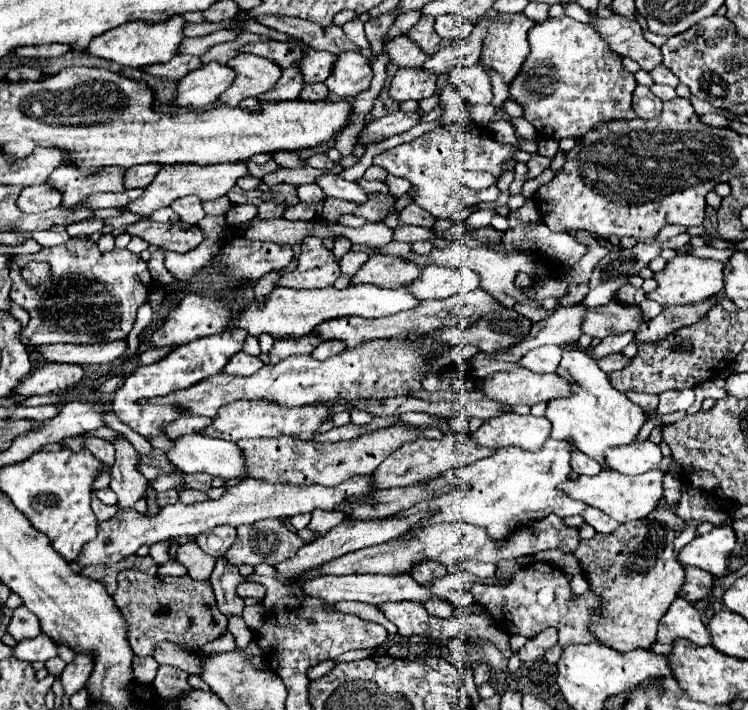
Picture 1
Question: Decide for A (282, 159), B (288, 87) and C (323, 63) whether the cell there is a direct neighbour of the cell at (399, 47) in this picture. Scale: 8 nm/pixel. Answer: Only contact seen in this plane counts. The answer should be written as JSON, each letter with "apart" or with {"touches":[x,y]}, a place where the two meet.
{"A":"apart","B":"apart","C":"apart"}

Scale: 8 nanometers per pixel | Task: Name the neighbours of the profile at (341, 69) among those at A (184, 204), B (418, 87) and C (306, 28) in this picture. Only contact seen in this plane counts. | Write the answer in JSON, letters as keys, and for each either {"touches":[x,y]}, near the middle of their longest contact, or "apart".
{"A":"apart","B":"apart","C":{"touches":[348,51]}}

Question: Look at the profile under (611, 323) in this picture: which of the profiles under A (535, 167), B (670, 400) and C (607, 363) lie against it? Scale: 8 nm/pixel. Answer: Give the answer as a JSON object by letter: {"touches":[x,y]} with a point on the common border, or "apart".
{"A":"apart","B":"apart","C":"apart"}

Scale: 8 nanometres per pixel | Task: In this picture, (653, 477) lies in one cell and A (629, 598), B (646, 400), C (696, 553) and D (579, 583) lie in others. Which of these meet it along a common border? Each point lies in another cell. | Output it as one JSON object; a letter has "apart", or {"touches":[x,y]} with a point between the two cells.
{"A":{"touches":[641,518]},"B":"apart","C":"apart","D":"apart"}

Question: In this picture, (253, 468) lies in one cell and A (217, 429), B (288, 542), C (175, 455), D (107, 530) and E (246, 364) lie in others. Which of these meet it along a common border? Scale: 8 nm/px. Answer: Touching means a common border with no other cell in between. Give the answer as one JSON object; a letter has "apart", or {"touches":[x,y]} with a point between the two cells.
{"A":{"touches":[275,438]},"B":"apart","C":{"touches":[242,459]},"D":{"touches":[306,485]},"E":"apart"}

